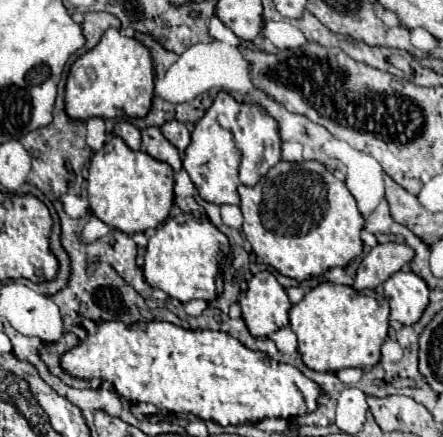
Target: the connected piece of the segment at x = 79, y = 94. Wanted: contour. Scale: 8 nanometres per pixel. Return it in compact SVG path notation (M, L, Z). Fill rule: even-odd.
M108 28L106 34L102 36L100 44L94 50L80 56L70 66L70 76L68 76L68 86L66 86L66 112L68 112L70 118L76 118L76 120L88 120L92 116L122 118L124 114L128 118L142 118L150 112L152 98L154 98L152 54L148 52L148 48L140 40L124 36L116 28Z

